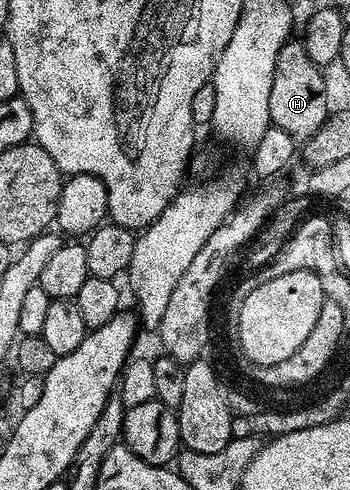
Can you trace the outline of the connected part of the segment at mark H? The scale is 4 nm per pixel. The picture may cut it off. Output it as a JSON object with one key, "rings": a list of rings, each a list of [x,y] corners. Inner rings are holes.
{"rings":[[[289,40],[277,54],[277,68],[273,72],[273,88],[269,88],[269,116],[271,125],[289,132],[296,140],[306,140],[325,124],[329,113],[327,107],[327,82],[323,79],[324,71],[313,60],[309,60],[309,52],[305,52],[302,40]]]}

